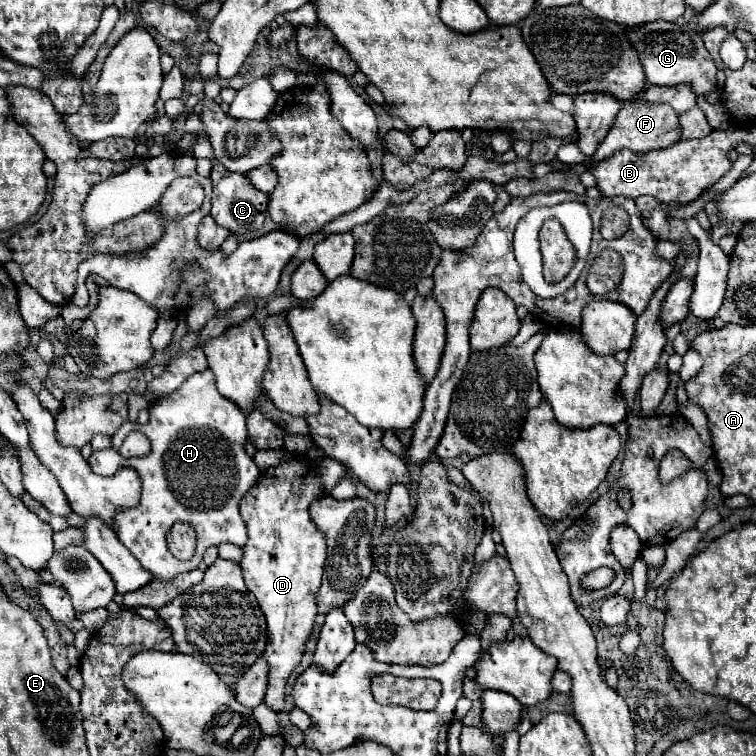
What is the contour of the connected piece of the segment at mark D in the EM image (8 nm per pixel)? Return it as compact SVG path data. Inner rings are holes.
M297 457L295 465L283 463L279 467L265 469L259 475L259 481L241 499L241 517L243 517L243 521L247 525L247 533L249 533L249 541L243 547L245 555L241 559L241 567L243 567L247 589L257 597L257 603L267 619L267 647L263 651L263 657L269 663L269 687L267 687L265 703L273 711L283 709L285 681L291 675L291 671L295 669L295 665L301 661L305 641L309 639L309 633L315 627L315 615L317 615L315 595L321 587L323 565L327 559L327 537L315 529L315 525L311 523L309 513L307 513L307 505L311 505L311 501L315 497L321 497L323 489L319 485L315 467L305 465L305 463L307 461Z

